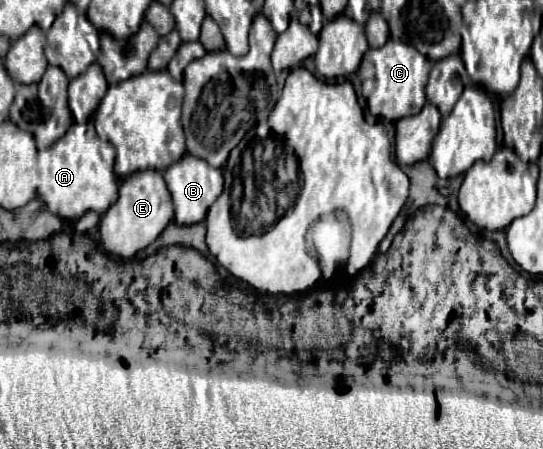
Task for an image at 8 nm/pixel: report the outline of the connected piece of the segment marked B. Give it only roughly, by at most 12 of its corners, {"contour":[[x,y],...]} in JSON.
{"contour":[[184,154],[168,166],[176,224],[202,222],[222,172]]}

